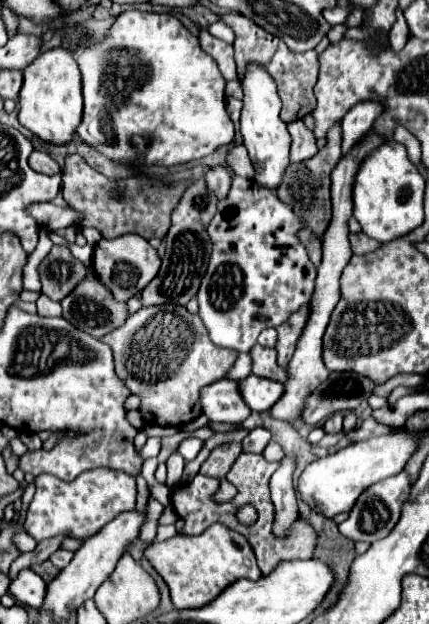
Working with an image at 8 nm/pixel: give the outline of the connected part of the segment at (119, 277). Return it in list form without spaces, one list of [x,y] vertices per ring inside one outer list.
[[[135,233],[121,235],[115,239],[101,239],[95,245],[93,261],[91,261],[91,267],[99,277],[99,281],[113,293],[113,299],[121,303],[127,303],[131,297],[139,295],[149,285],[149,281],[157,275],[159,265],[161,265],[161,259],[157,251],[147,243],[147,239]]]

